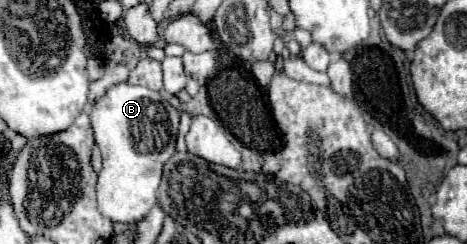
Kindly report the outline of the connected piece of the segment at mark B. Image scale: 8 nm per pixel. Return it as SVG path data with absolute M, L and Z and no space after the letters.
M122 82L96 100L90 120L104 160L96 186L98 208L112 222L138 224L158 202L156 190L162 178L162 166L176 152L180 114L158 92Z

